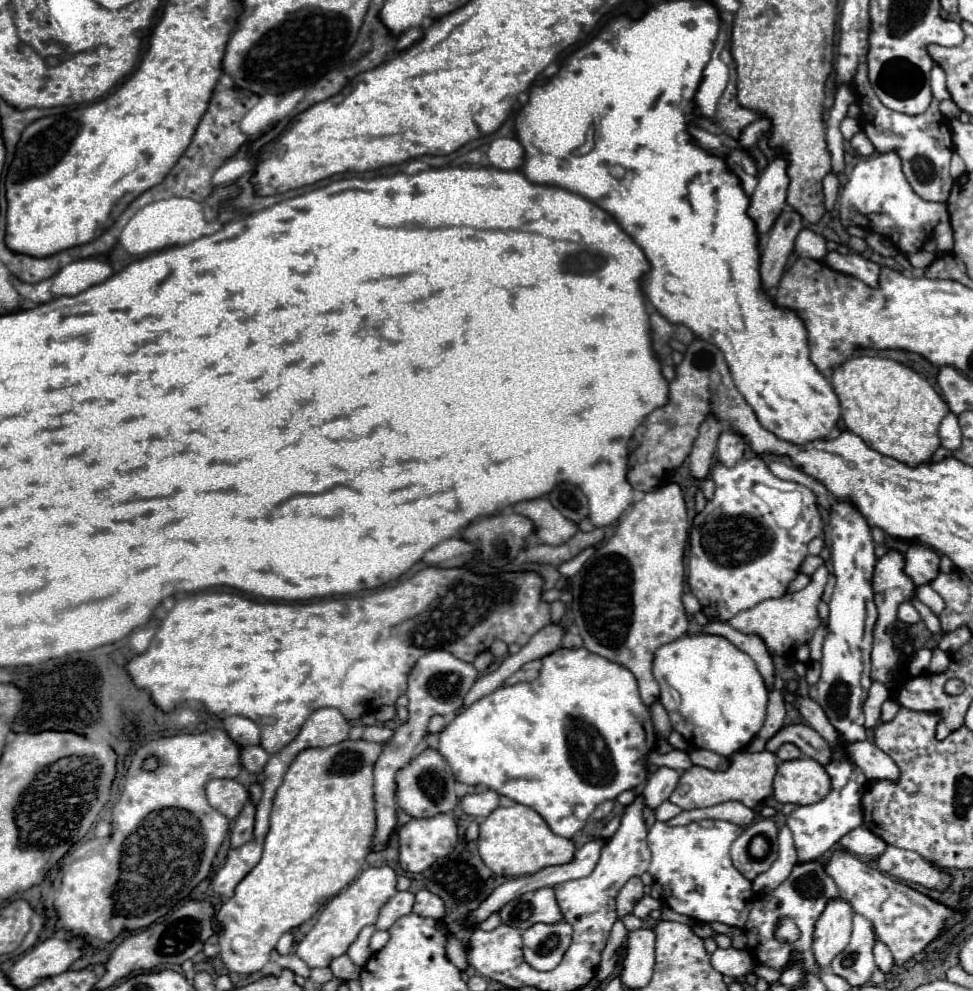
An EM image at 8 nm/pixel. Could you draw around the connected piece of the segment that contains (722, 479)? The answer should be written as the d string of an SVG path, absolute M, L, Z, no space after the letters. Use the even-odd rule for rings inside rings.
M759 456L741 460L733 468L717 464L711 468L711 478L715 482L715 496L713 500L707 502L705 510L695 516L693 530L689 536L689 542L693 542L689 548L689 590L693 596L697 596L707 616L715 616L719 620L731 620L735 614L749 610L763 600L781 598L785 594L787 584L799 574L799 566L807 556L807 544L815 536L823 534L823 520L817 508L815 492L803 484L777 478ZM755 484L767 484L771 488L783 488L783 490L799 490L803 494L803 512L795 528L783 530L773 522L769 514L759 512L759 500L753 494Z

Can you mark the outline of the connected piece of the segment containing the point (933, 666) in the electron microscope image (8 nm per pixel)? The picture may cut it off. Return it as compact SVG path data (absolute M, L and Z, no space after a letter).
M933 650L929 672L945 672L947 666L949 666L949 654L943 654L943 650Z

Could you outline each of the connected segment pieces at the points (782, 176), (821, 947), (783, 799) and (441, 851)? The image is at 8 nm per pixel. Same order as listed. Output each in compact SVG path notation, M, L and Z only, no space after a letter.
M777 156L759 176L759 184L755 194L751 196L749 216L753 218L757 232L767 232L773 222L777 220L779 212L785 208L787 200L787 188L789 188L789 176L787 176L787 160L783 156Z
M839 898L827 904L813 932L813 954L819 968L827 968L831 960L849 944L851 918L853 910L847 900Z
M799 758L781 762L773 782L773 796L781 804L815 804L827 796L831 790L831 778L823 766L811 758Z
M439 814L433 818L415 820L411 818L401 830L399 830L399 864L405 872L423 872L427 870L435 860L451 854L457 844L457 824L451 816Z

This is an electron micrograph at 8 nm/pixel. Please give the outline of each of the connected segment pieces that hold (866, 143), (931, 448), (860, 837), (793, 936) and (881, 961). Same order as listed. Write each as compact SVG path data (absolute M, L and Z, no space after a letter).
M859 132L859 134L853 136L851 146L853 146L853 150L855 150L857 154L861 154L861 156L873 156L873 154L875 154L875 146L873 146L871 140L867 138L867 134L863 134L863 132Z
M859 356L859 358L847 360L845 364L837 366L833 370L831 384L841 402L841 416L843 416L845 426L853 434L861 436L867 446L871 446L879 454L895 458L897 462L903 462L907 466L919 466L919 464L931 462L935 450L941 446L937 428L939 428L941 420L949 414L949 408L947 408L945 400L933 390L933 386L923 376L919 376L915 370L911 370L905 364L891 360L891 358Z
M859 826L851 830L847 836L843 836L839 840L839 846L843 846L855 856L867 856L867 858L879 858L887 848L887 844L865 826Z
M781 918L775 937L781 942L795 942L799 938L799 928L793 924L791 918Z
M875 942L873 946L873 954L875 954L875 964L879 970L883 970L885 974L893 968L893 956L891 956L891 950L883 944L883 942Z

